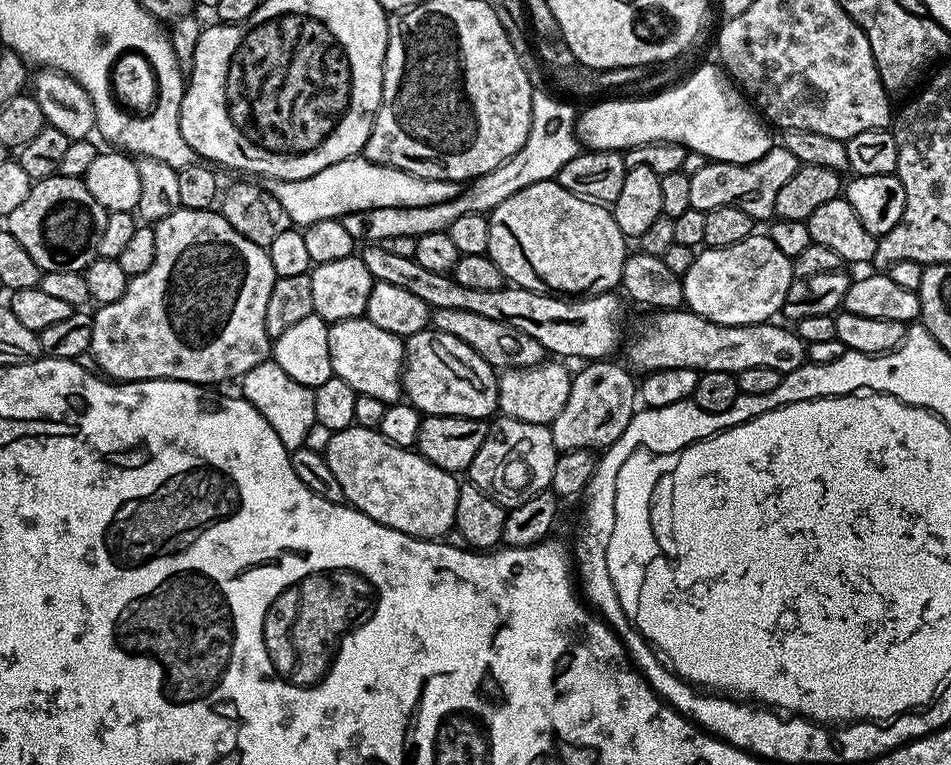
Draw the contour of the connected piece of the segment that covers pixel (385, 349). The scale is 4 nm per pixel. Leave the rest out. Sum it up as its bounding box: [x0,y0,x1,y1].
[328,318,404,404]

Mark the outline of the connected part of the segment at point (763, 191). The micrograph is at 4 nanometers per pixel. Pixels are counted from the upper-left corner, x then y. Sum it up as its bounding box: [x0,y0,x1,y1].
[690,146,800,222]

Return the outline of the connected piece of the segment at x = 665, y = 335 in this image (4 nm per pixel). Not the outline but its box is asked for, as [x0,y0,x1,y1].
[627,310,806,374]

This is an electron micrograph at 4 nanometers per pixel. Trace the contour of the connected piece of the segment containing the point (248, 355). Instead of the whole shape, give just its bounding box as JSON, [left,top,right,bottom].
[90,207,277,386]

